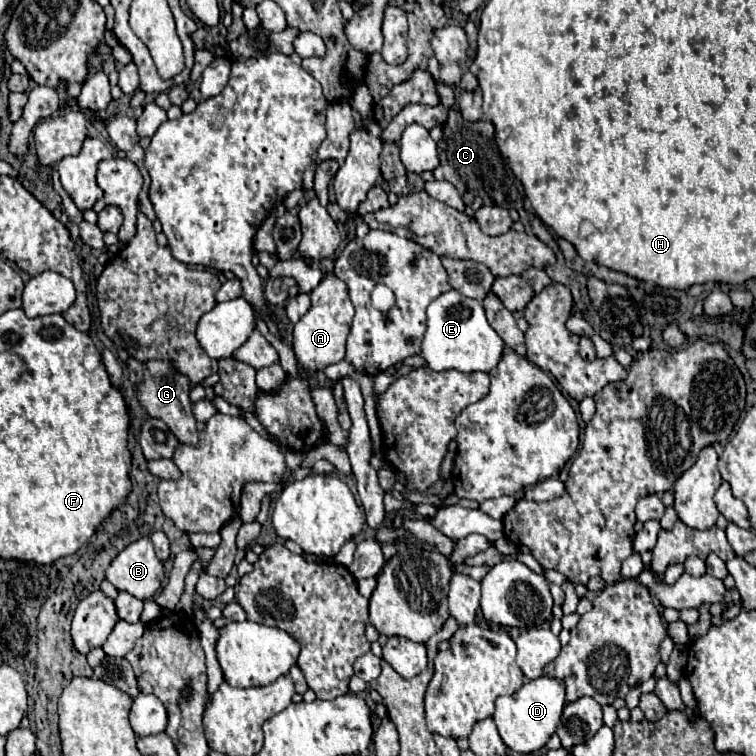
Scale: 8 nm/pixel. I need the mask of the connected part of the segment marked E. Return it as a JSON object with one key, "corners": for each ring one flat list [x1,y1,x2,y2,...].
{"corners":[[450,290,438,296,428,306,428,330,422,340,422,356,426,366,432,370,458,370,458,372,490,372,504,348,504,340,488,324,482,302,464,298,462,294]]}

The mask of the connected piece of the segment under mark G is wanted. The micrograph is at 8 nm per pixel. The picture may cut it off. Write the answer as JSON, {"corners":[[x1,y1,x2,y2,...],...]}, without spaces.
{"corners":[[152,360,144,366,144,382,138,386,138,398,142,406,148,410,152,418,158,418,166,422,166,426,172,430,172,434,178,438,180,444,196,446,198,444,198,428,196,428,196,418,192,412,192,402,190,402,190,384,186,376,182,376,170,362,162,360]]}

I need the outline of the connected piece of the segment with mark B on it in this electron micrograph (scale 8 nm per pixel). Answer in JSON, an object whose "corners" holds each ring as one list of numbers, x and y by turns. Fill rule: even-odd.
{"corners":[[140,538,112,560,106,570,106,580,138,600,150,600,162,588,164,566,156,558,152,542]]}

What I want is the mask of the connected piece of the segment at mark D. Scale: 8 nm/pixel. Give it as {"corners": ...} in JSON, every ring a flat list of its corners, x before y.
{"corners":[[540,676,538,680,528,680,512,696,498,698,492,720,496,722,502,742,510,750,514,750,518,754,530,754,530,752,544,748,546,742,550,740,550,736,556,732,564,706,566,706,566,700,564,700,562,684,558,684,558,680,554,680,554,678]]}

